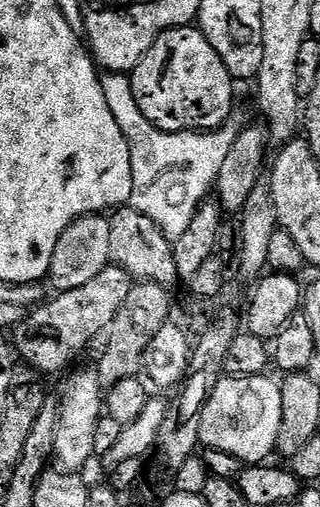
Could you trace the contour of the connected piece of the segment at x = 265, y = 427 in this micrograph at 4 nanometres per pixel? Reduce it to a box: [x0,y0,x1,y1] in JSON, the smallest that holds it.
[200,375,281,463]

